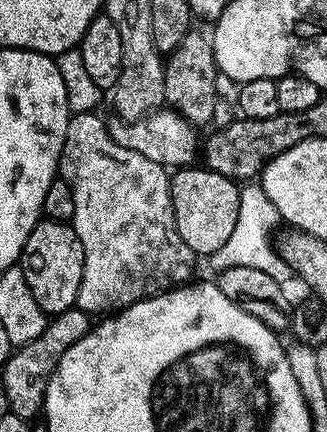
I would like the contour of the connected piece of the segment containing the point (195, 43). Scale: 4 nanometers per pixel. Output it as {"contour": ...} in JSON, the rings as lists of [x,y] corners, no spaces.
{"contour":[[[198,30],[184,34],[184,40],[176,50],[172,50],[164,60],[166,73],[164,74],[164,101],[173,111],[182,115],[184,119],[195,126],[206,124],[214,116],[218,108],[218,80],[220,73],[214,42]]]}

